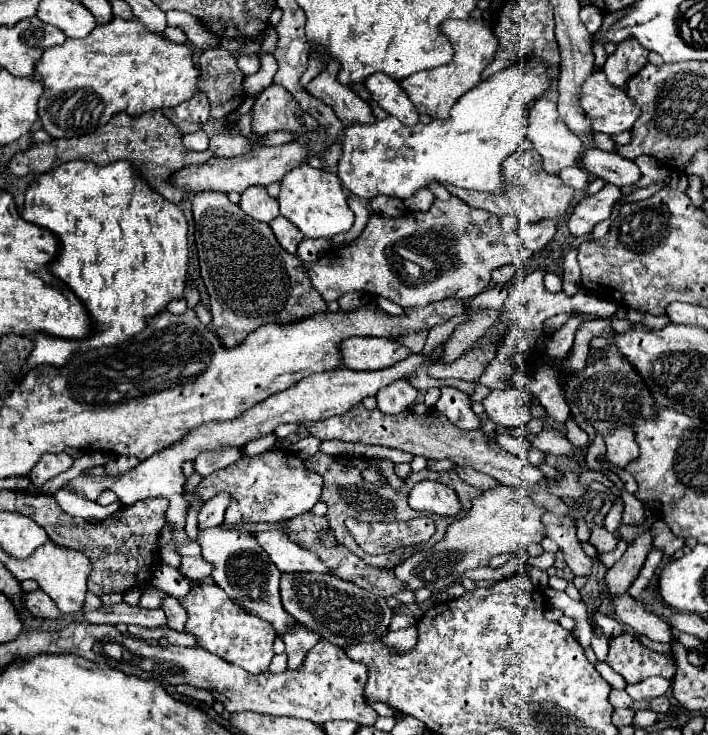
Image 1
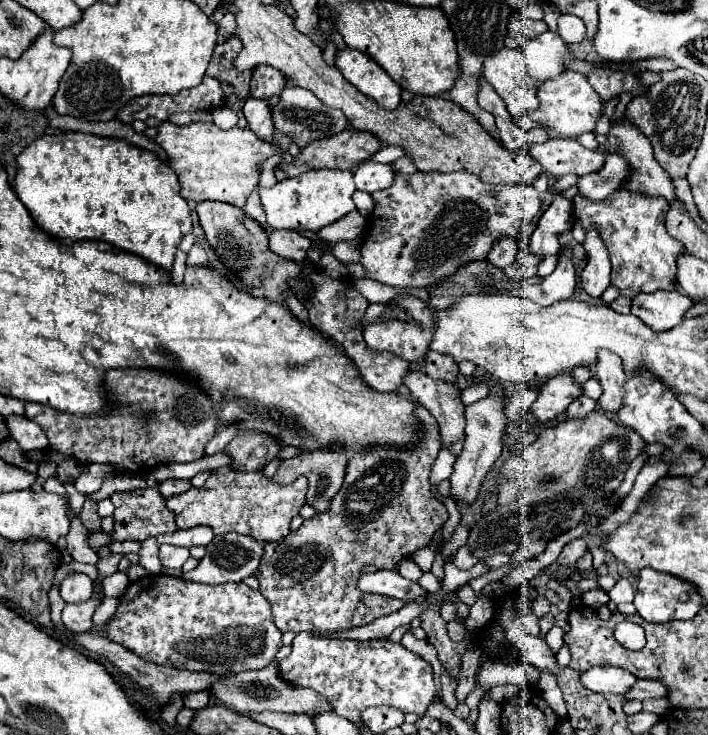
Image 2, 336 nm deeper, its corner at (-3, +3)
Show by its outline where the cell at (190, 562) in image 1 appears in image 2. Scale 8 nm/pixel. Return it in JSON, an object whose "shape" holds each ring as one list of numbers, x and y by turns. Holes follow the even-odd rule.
{"shape":[[163,544,159,548,159,560,161,560,163,568,181,568,187,558,189,558,189,550,187,548,169,546,169,544]]}

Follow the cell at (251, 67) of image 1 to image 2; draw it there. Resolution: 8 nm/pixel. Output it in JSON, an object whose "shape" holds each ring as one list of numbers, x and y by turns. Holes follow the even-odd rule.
{"shape":[[247,98,243,104,243,116,249,122,249,128,257,134,259,140,273,142,273,120,271,112,267,108,267,100,257,100,257,98]]}

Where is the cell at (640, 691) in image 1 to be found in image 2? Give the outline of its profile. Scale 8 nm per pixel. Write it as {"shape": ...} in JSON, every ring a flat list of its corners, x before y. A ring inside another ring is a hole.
{"shape":[[603,666,603,668,591,668,581,674,581,684,593,692,603,694,627,694,639,678,631,672,615,666]]}

